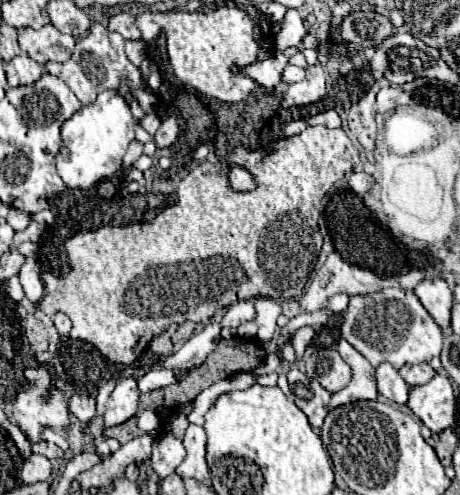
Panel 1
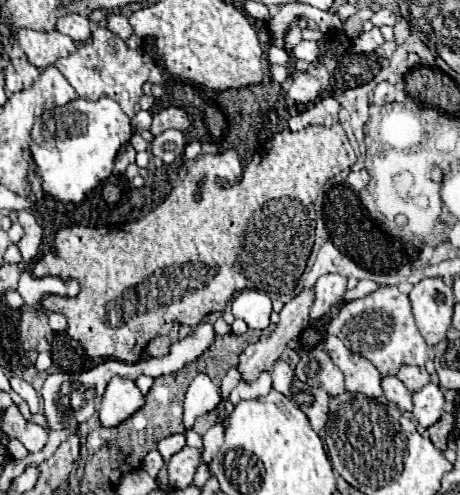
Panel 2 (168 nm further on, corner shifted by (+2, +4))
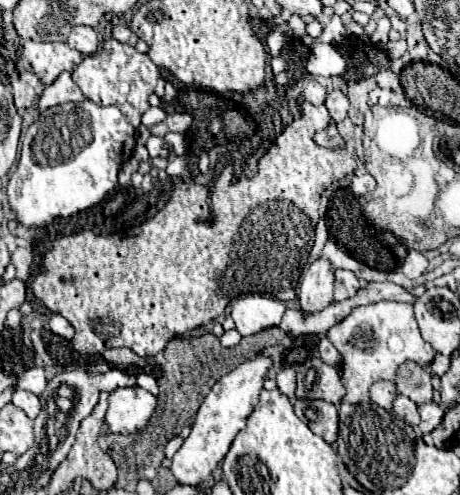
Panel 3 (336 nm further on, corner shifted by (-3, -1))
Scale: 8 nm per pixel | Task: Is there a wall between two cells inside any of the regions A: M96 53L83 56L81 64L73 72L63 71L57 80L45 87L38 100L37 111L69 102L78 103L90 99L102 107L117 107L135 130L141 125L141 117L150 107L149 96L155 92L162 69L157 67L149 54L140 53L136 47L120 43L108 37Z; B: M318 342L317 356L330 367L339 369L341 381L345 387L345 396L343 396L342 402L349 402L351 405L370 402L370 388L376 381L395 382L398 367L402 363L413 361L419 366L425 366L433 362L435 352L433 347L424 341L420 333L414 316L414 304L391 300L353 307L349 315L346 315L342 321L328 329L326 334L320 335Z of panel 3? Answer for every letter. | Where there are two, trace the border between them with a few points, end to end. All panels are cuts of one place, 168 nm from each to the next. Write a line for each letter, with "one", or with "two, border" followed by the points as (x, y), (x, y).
A: two, border (72, 72), (71, 78), (85, 98)
B: two, border (326, 333), (329, 341), (340, 354), (340, 365), (338, 368)

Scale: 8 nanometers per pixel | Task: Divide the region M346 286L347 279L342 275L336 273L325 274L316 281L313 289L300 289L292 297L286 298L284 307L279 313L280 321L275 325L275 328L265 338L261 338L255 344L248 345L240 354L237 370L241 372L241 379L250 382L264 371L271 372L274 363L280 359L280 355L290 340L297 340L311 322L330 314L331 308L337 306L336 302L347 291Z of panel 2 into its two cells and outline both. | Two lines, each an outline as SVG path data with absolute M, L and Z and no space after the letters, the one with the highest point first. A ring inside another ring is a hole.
M331 273L322 276L313 287L312 307L309 312L311 321L319 320L330 314L331 308L347 291L347 279L340 274Z
M300 289L292 297L286 298L284 307L279 313L280 321L275 325L275 328L271 330L268 336L261 338L255 344L248 345L248 347L242 351L239 357L239 363L237 363L237 370L241 372L241 379L243 381L250 382L264 371L271 372L274 363L280 359L280 355L290 340L297 340L303 330L309 327L309 324L312 322L311 319L309 319L309 312L312 307L312 302L314 301L313 296L313 289Z

